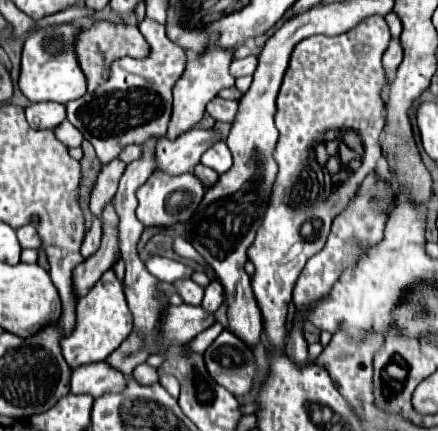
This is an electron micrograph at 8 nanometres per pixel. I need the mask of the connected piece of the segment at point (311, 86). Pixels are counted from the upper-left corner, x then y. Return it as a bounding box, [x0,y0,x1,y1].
[248,17,390,345]

